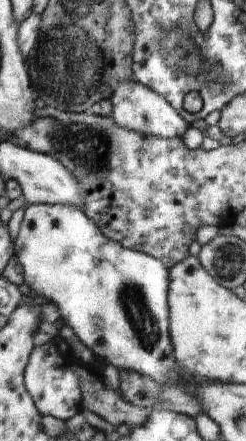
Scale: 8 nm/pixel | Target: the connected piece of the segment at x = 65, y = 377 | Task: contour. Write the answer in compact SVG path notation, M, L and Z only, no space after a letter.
M50 341L35 347L30 353L29 367L25 371L25 386L41 415L53 415L67 422L76 413L83 411L82 395L74 365L69 362L69 357L61 354Z

